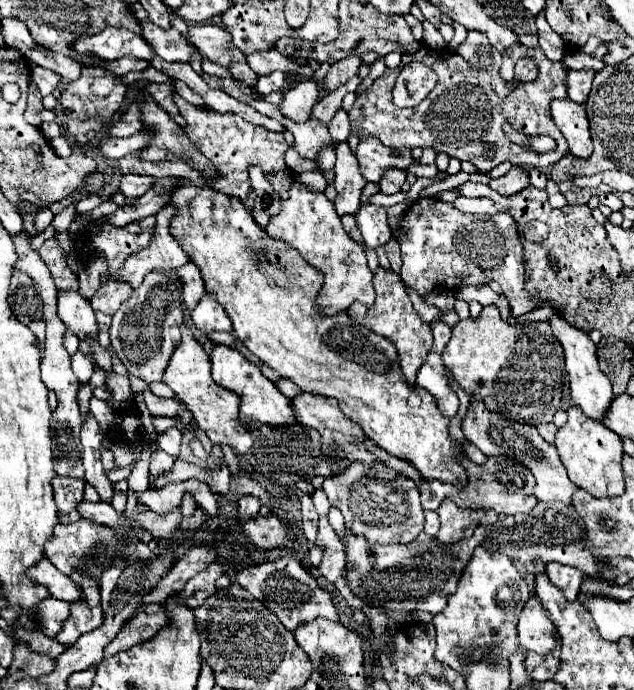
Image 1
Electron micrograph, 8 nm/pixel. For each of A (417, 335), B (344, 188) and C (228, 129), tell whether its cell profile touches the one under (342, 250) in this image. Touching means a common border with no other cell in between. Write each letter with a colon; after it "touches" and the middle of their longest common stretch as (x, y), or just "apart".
A: touches (374, 300)
B: touches (335, 210)
C: touches (288, 191)

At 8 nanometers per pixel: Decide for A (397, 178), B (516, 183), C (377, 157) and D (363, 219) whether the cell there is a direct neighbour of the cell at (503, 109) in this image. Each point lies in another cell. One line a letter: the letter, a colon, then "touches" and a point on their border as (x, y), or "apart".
A: apart
B: touches (520, 166)
C: touches (380, 141)
D: apart

